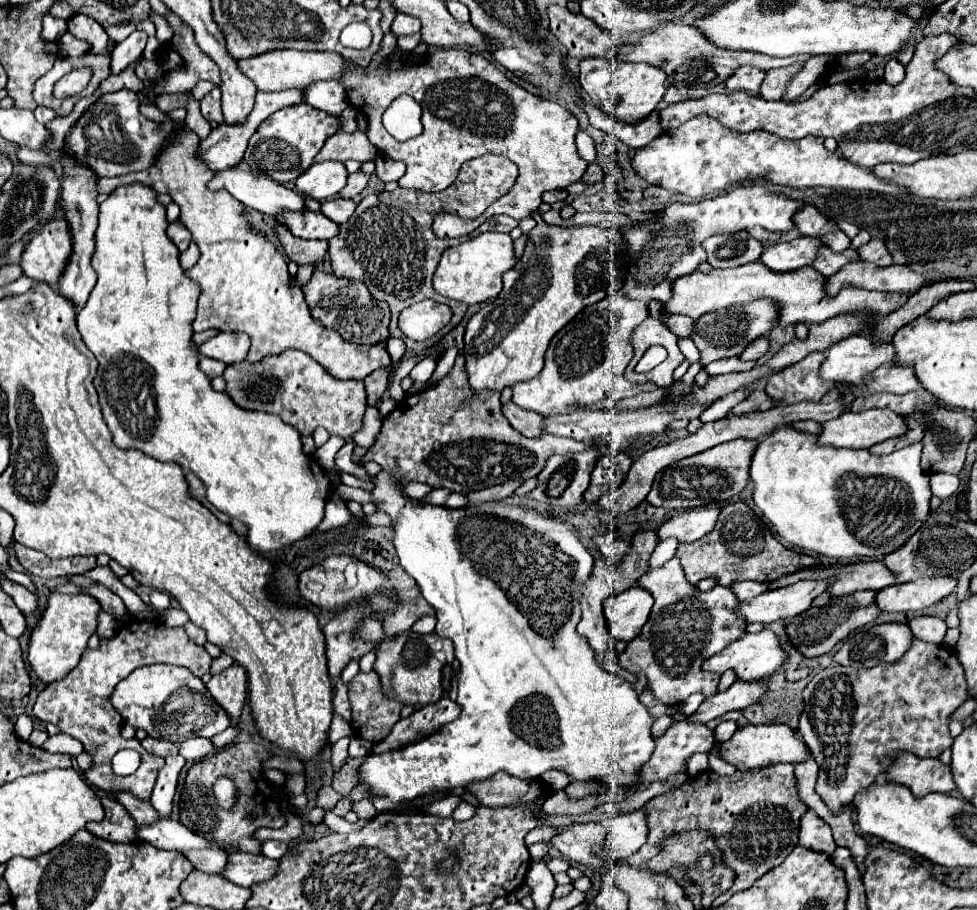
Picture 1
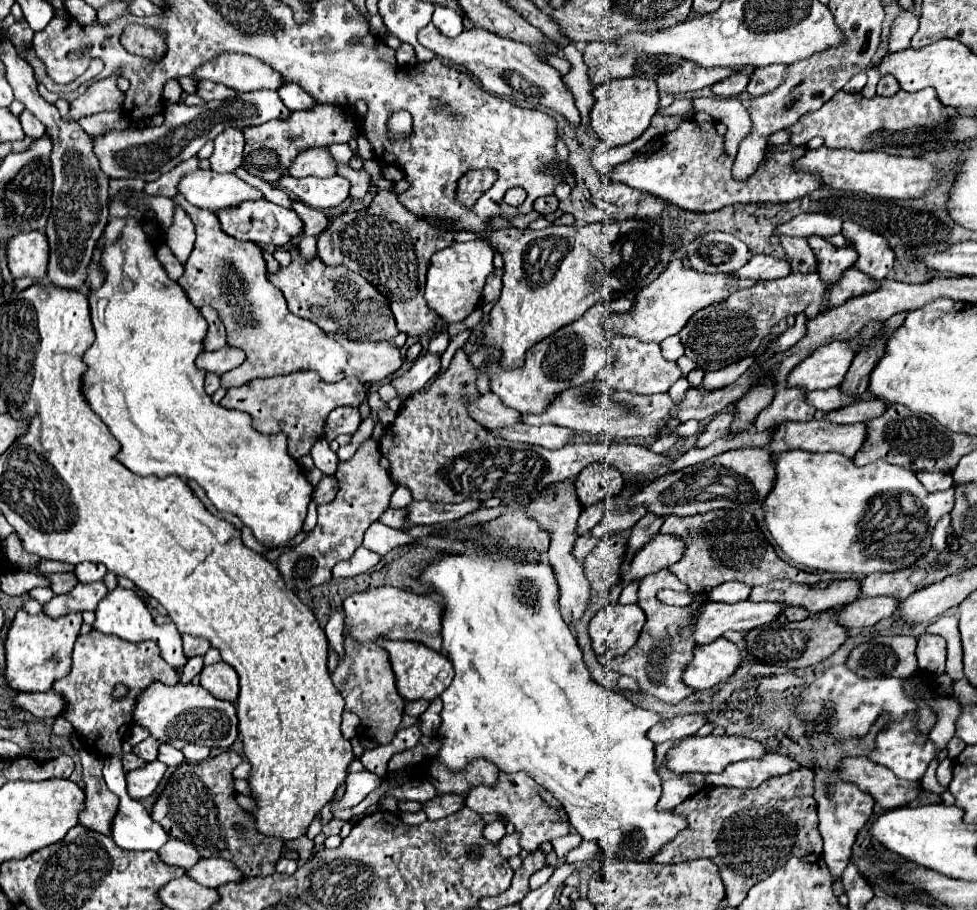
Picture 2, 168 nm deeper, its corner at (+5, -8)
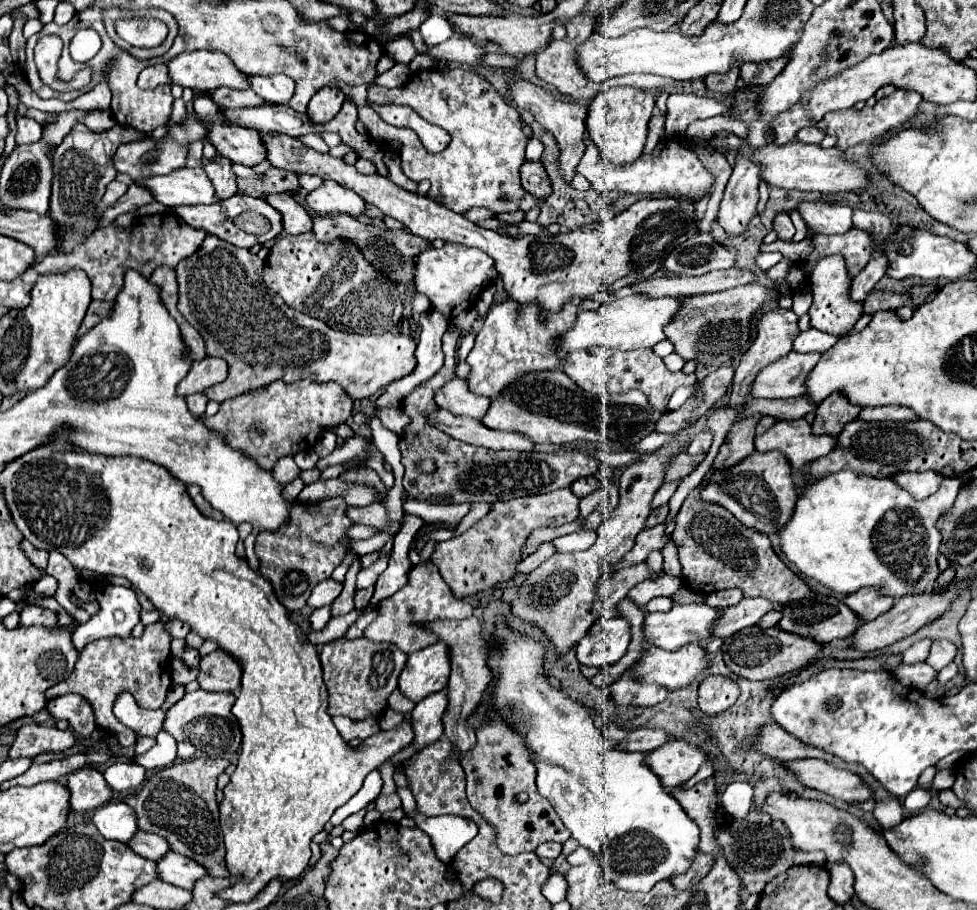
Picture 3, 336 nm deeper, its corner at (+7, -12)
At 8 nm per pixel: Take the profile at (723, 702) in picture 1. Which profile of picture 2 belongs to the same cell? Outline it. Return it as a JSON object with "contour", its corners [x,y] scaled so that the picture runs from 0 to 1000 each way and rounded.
{"contour":[[[705,785],[705,787],[693,787],[693,789],[685,789],[679,793],[672,793],[670,798],[664,800],[662,811],[670,818],[677,815],[693,815],[697,811],[709,809],[713,807],[713,802],[722,796],[722,787],[713,787],[713,785]]]}

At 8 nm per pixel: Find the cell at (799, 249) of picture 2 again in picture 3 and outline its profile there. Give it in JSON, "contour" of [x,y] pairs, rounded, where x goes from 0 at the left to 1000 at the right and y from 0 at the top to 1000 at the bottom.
{"contour":[[[797,235],[797,237],[793,237],[791,251],[793,251],[797,264],[803,264],[803,266],[810,266],[810,264],[812,264],[814,251],[812,251],[812,244],[810,244],[810,240],[808,240],[806,235]]]}

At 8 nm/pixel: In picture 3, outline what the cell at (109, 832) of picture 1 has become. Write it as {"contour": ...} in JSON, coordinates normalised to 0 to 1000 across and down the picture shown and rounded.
{"contour":[[[87,842],[71,853],[73,888],[79,895],[99,890],[116,877],[114,864],[105,857],[105,848],[97,842]]]}

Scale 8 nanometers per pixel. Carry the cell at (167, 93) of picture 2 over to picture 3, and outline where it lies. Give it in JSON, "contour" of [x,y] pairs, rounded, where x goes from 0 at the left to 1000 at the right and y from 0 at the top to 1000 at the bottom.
{"contour":[[[150,73],[144,81],[142,81],[142,97],[159,97],[163,92],[175,92],[171,73]]]}

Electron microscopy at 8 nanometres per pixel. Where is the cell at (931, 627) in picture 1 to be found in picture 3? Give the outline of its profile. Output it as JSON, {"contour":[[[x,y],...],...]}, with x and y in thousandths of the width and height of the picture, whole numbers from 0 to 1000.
{"contour":[[[957,703],[947,727],[953,734],[963,736],[963,734],[967,734],[977,723],[977,719],[980,719],[980,710],[975,705],[971,705],[971,703]]]}

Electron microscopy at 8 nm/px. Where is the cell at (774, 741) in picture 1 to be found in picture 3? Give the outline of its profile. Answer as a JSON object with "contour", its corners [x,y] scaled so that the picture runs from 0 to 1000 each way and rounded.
{"contour":[[[687,813],[662,831],[662,842],[683,866],[691,866],[705,857],[722,837],[732,837],[732,831],[699,813]]]}

